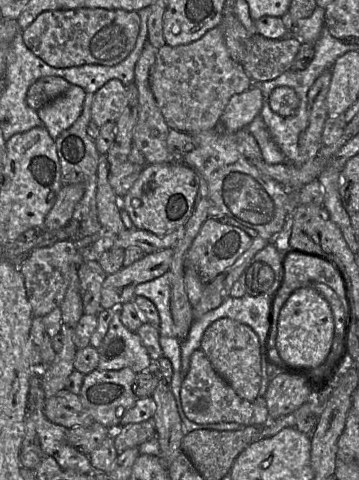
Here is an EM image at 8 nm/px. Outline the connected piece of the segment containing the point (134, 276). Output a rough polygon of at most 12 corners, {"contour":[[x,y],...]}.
{"contour":[[173,248],[107,275],[101,307],[133,301],[135,287],[170,269]]}

